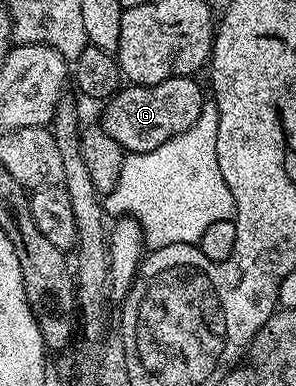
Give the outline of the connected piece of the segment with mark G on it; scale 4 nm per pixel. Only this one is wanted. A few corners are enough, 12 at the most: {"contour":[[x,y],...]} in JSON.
{"contour":[[198,80],[127,85],[100,125],[123,150],[152,152],[188,132]]}

